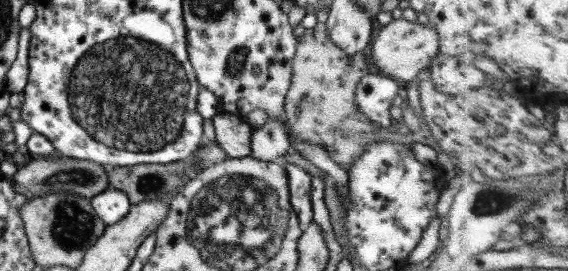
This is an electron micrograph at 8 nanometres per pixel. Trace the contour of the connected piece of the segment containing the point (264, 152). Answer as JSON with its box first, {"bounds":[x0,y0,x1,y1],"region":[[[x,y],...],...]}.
{"bounds":[249,118,289,161],"region":[[[267,118],[256,131],[251,132],[249,139],[250,156],[262,161],[279,161],[289,151],[286,128],[280,120]]]}

